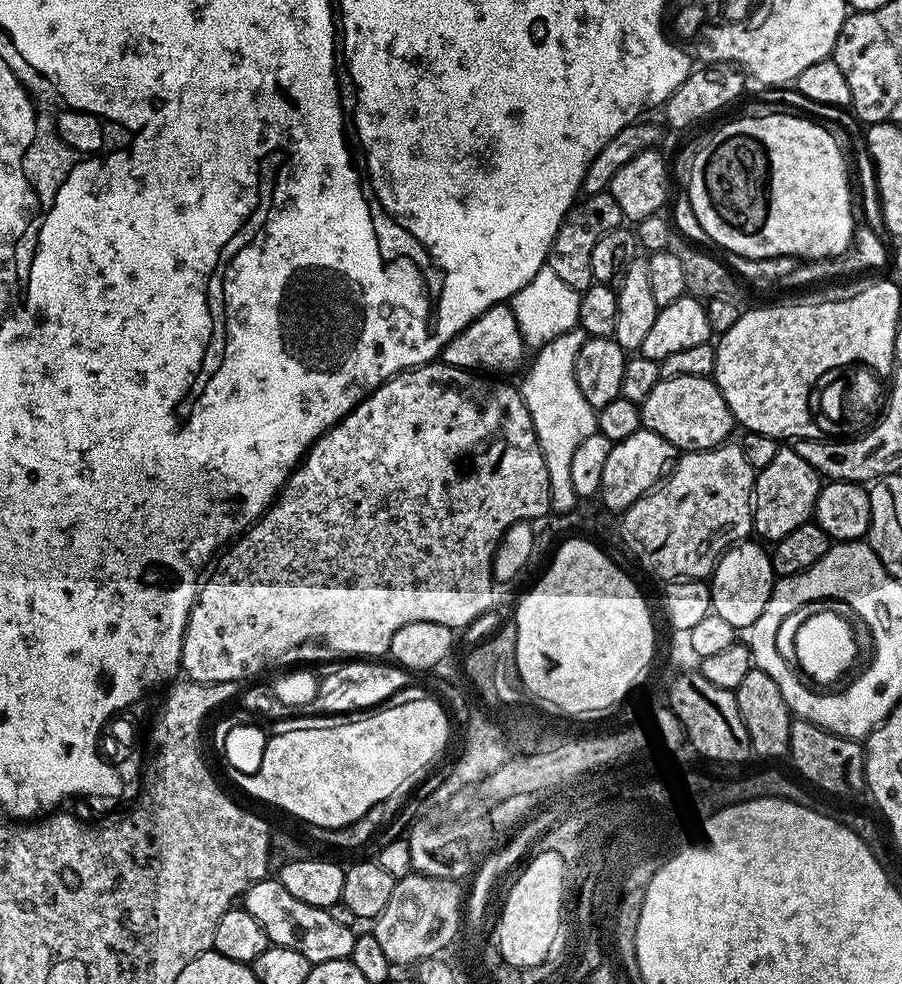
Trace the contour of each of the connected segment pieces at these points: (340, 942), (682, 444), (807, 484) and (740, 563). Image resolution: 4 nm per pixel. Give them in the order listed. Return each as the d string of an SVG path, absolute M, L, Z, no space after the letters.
M265 878L251 884L242 897L242 906L250 914L254 914L258 926L266 930L272 944L298 950L298 954L303 954L312 965L346 960L352 955L357 933L352 932L351 926L332 916L336 914L327 908L298 902L298 898L294 898L294 894L290 894L290 890L286 890L286 886L282 886L278 878Z
M665 376L638 404L638 420L654 434L666 438L681 453L718 448L734 429L732 411L715 379L706 376Z
M781 446L778 454L774 454L774 459L770 461L770 466L756 472L752 502L752 527L755 535L761 541L775 542L786 538L790 530L798 530L798 526L809 523L816 511L821 487L822 477L814 470L814 466L810 466L806 458L801 458L795 447Z
M741 542L727 548L710 577L711 611L716 612L718 618L726 618L726 622L730 622L730 626L734 626L737 630L748 627L751 629L755 626L758 622L758 614L766 610L766 602L770 602L772 597L774 583L772 557L763 543L752 543Z

